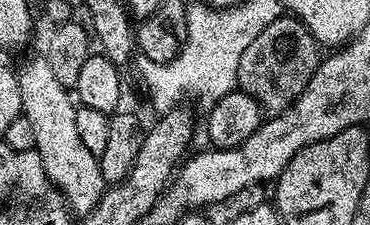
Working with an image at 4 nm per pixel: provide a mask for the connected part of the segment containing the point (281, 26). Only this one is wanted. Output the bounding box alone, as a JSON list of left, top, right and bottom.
[237,16,321,115]

